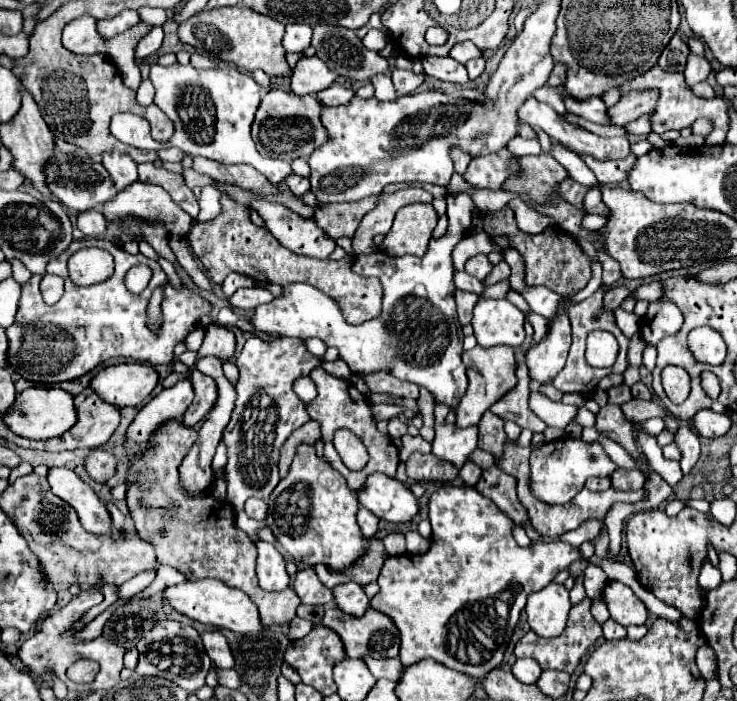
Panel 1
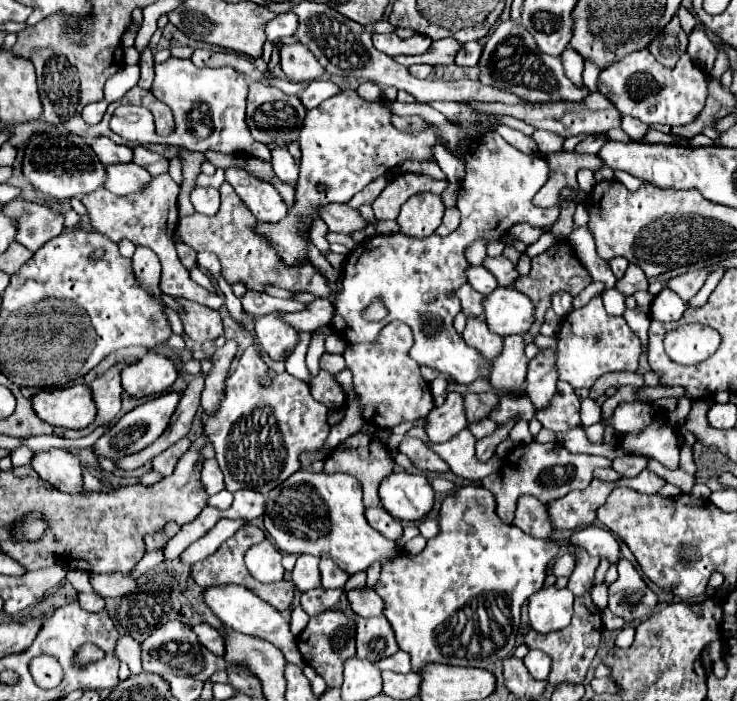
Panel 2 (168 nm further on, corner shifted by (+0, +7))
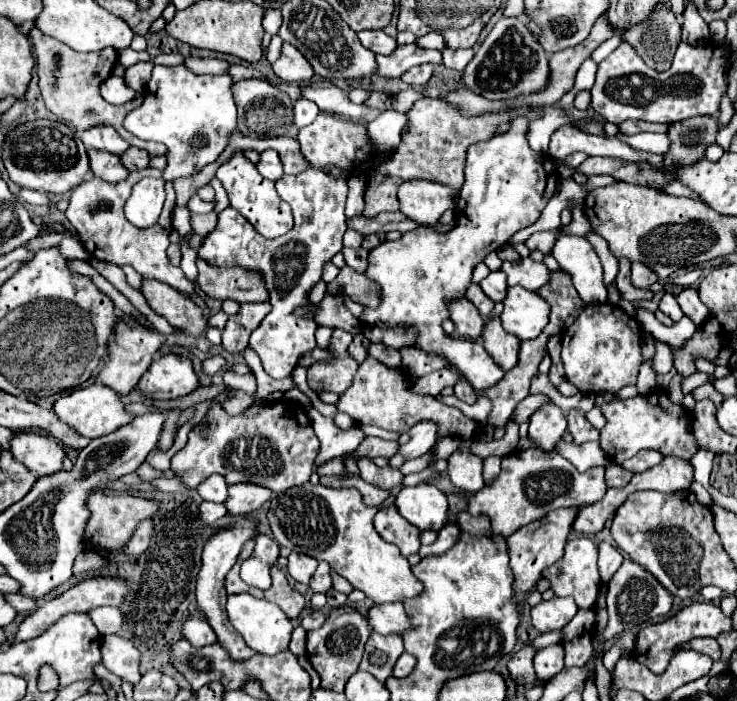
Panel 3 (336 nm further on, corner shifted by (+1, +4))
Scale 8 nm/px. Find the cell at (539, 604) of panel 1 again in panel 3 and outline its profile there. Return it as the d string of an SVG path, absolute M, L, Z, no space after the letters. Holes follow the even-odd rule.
M552 597L550 601L540 601L532 607L532 625L540 633L558 631L576 615L576 611L578 607L572 597Z

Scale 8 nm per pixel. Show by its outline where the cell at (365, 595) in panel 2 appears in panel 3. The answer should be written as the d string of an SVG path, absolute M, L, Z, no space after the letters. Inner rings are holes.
M402 603L372 605L368 609L368 623L378 633L402 633L410 627Z

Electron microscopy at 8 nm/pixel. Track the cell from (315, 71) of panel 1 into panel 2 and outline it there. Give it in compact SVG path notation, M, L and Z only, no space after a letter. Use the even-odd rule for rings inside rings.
M283 44L281 48L281 70L285 72L285 76L293 82L313 82L319 80L323 76L323 68L317 62L317 58L313 56L313 52L309 52L309 48L305 48L303 44Z

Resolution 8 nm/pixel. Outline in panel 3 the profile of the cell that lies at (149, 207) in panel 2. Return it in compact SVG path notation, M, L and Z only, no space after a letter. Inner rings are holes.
M148 167L144 171L130 173L124 183L116 183L116 185L104 183L102 179L96 179L96 177L90 177L88 181L84 181L80 187L76 187L72 191L72 199L66 209L66 217L74 225L74 229L78 231L80 241L84 243L84 247L88 249L88 253L92 257L96 257L100 261L110 261L116 265L132 265L146 279L158 279L184 295L194 295L196 285L192 285L184 277L182 269L174 267L166 255L166 249L170 245L168 235L172 231L172 209L176 207L176 191L174 191L172 183L166 181L166 203L164 203L164 209L160 213L158 223L154 223L148 229L138 229L124 217L124 203L130 197L132 187L142 177L148 177L148 175L162 177L162 171Z

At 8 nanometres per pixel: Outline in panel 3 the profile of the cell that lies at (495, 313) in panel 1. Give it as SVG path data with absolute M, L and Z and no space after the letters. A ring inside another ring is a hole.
M520 285L508 287L504 311L500 315L502 327L518 339L534 339L548 323L548 303L534 291Z

